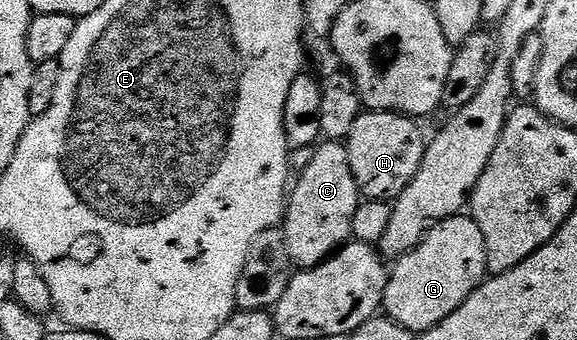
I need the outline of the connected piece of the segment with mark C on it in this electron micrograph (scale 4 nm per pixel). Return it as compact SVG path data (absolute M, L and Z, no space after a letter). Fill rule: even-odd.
M323 141L313 155L313 163L298 174L290 190L281 228L289 247L292 266L315 269L340 247L352 240L353 215L361 204L361 194L349 167L346 144Z

